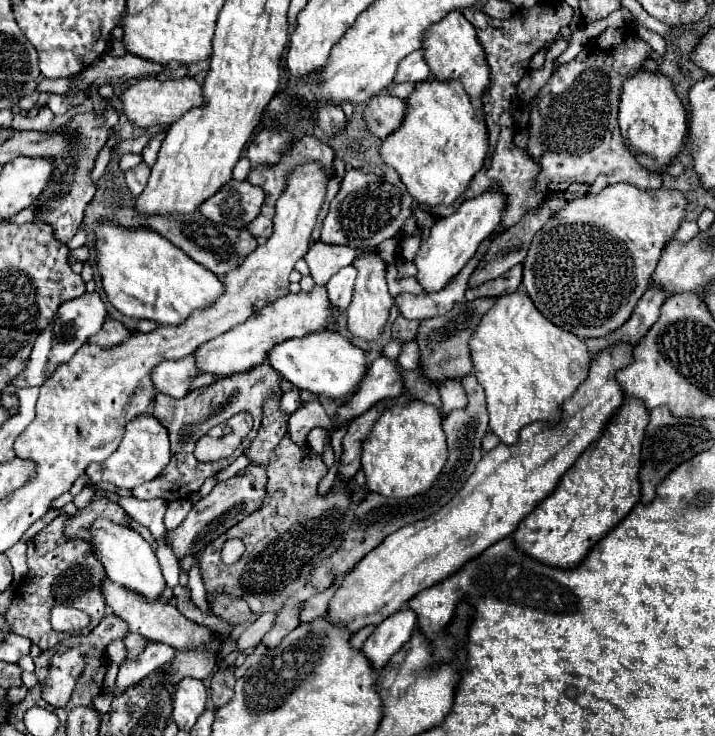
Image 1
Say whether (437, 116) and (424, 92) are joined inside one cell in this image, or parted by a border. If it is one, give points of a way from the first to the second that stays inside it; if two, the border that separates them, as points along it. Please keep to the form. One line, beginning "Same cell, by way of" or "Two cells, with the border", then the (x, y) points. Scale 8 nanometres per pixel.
Same cell, by way of (429, 104)

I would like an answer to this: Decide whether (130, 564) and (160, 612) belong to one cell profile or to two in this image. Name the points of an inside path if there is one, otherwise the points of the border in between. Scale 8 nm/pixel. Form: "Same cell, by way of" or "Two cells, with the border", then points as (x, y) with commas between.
Two cells, with the border (106, 576), (111, 581), (140, 593), (143, 597), (148, 598), (149, 601), (161, 598)

